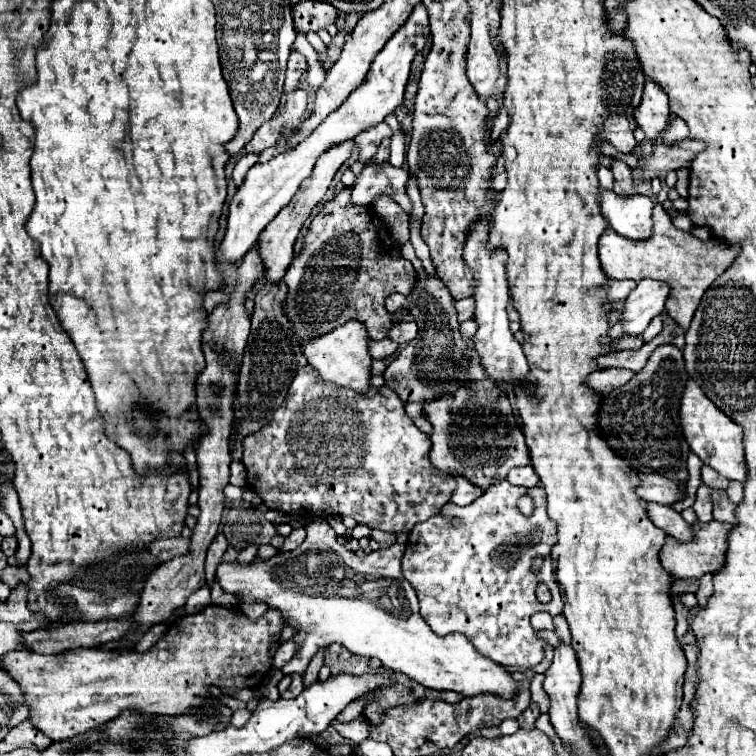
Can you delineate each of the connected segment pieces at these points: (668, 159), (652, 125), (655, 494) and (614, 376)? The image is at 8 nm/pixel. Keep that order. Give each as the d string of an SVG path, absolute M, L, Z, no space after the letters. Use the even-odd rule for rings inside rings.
M684 139L676 145L658 145L654 153L640 161L642 181L652 181L654 177L666 175L668 171L676 171L680 167L688 167L692 157L704 149L704 143L694 139Z
M646 79L644 95L640 105L636 107L634 117L650 141L656 141L658 135L666 129L666 123L670 119L668 95L658 87L658 83Z
M636 471L636 475L640 477L640 485L636 487L636 495L640 499L646 501L656 501L662 505L672 505L678 499L678 487L684 483L676 483L670 481L658 473L640 473Z
M602 369L588 375L588 387L600 395L606 395L608 391L628 383L628 379L634 375L634 371L628 369Z

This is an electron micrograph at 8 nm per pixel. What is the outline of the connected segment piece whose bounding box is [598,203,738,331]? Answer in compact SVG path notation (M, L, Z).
M660 203L654 205L652 211L652 235L644 241L634 241L622 235L616 235L616 231L606 229L598 243L598 255L602 271L608 279L660 279L670 285L670 295L666 299L668 315L686 331L690 327L692 315L704 295L704 291L712 285L712 279L716 279L724 269L734 261L738 249L734 245L710 239L700 241L692 233L680 231L674 227L670 215L664 211Z

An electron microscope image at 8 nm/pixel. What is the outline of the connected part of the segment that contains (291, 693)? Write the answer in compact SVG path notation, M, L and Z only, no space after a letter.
M292 675L292 685L288 687L288 691L282 693L282 697L284 697L284 699L294 699L294 697L298 697L298 695L302 693L302 689L304 689L304 685L302 685L302 675Z

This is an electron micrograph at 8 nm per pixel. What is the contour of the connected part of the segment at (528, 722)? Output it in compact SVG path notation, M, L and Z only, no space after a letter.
M530 703L530 707L528 707L528 709L520 715L520 719L518 719L520 727L522 727L522 729L532 729L532 727L534 727L534 721L536 721L538 715L540 715L538 705L536 705L536 703Z

